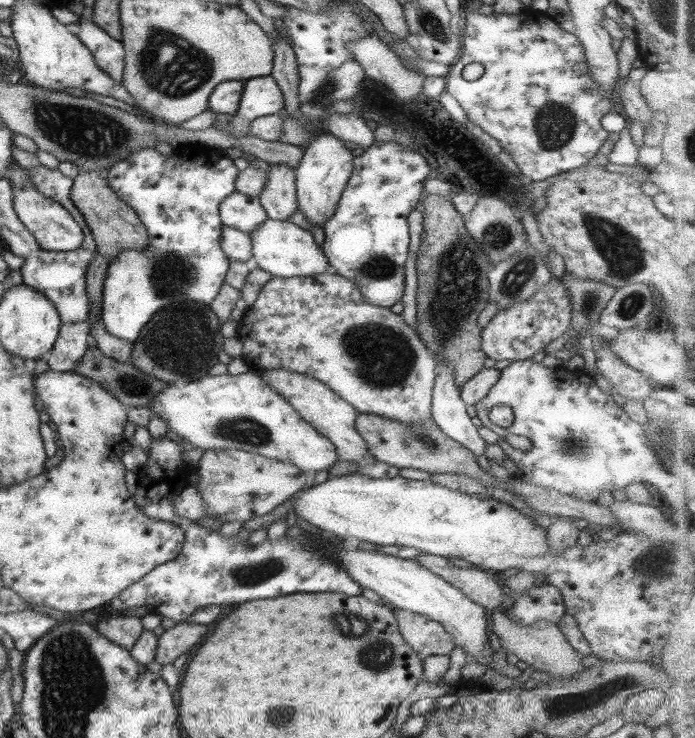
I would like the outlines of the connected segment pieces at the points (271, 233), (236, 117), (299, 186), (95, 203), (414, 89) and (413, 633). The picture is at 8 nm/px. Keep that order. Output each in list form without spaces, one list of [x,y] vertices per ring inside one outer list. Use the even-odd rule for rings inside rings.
[[[270,217],[262,220],[256,230],[250,232],[252,257],[257,268],[273,277],[292,279],[295,277],[322,277],[332,271],[323,247],[316,243],[314,235],[290,221],[274,220]]]
[[[256,76],[246,80],[238,110],[232,115],[231,124],[224,132],[240,139],[248,134],[253,120],[279,113],[284,106],[284,95],[272,76]]]
[[[332,134],[321,135],[304,148],[303,158],[296,169],[295,188],[299,210],[312,225],[324,228],[324,223],[336,213],[338,202],[354,171],[354,158],[345,142]]]
[[[81,173],[73,180],[71,200],[80,210],[88,227],[90,227],[93,239],[97,246],[98,254],[110,264],[118,254],[126,250],[144,250],[148,246],[150,235],[138,215],[134,213],[111,189],[108,180],[92,177]]]
[[[378,36],[352,39],[348,41],[346,48],[358,60],[358,64],[362,65],[366,77],[386,85],[402,100],[410,103],[418,100],[426,76],[407,69],[398,55]]]
[[[393,609],[404,641],[424,659],[430,656],[448,655],[455,649],[448,632],[435,621],[402,609]]]

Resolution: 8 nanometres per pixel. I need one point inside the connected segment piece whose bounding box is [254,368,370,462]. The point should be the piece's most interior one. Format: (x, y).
(328, 413)

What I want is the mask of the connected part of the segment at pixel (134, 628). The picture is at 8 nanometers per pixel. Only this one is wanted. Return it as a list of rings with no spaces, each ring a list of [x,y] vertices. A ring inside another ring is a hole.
[[[123,614],[106,615],[97,632],[112,643],[130,651],[139,642],[145,628],[141,618],[125,617]]]

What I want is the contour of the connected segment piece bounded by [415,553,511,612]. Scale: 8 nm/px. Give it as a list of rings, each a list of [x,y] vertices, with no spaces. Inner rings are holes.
[[[422,554],[415,558],[418,564],[428,568],[460,589],[475,604],[491,611],[503,610],[511,594],[497,583],[494,573],[482,569],[463,569],[449,559],[432,554]]]

